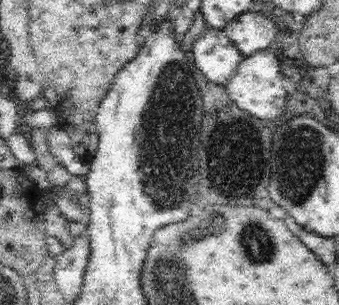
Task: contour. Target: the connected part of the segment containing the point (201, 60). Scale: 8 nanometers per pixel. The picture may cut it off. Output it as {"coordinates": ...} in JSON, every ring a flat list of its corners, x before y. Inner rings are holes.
{"coordinates":[[207,29,192,49,196,66,213,83,226,86,238,73,246,57,237,50,227,33]]}

